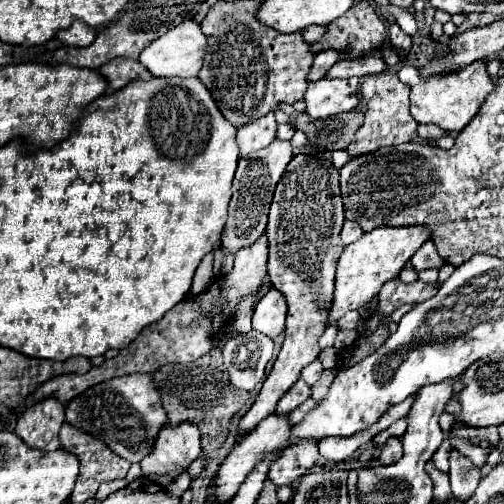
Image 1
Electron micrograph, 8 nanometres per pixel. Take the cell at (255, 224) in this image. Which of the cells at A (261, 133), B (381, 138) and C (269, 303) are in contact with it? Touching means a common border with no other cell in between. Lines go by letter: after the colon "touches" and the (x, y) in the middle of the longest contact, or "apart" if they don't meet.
A: touches (258, 149)
B: apart
C: apart

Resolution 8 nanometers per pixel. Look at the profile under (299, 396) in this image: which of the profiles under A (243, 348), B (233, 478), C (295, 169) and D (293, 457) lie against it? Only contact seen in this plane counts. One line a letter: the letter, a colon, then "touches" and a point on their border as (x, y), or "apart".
A: apart
B: touches (281, 413)
C: touches (284, 394)
D: apart

